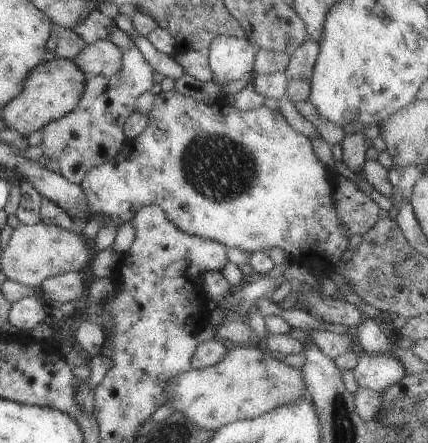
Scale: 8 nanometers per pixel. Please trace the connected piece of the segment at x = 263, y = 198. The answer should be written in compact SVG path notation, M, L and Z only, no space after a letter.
M162 91L155 96L155 105L153 109L147 114L147 125L144 130L132 140L125 140L123 149L99 167L93 167L91 171L87 171L84 175L83 181L80 183L83 193L87 197L87 209L89 209L89 217L87 222L91 221L93 217L101 215L103 217L103 227L107 223L113 223L115 227L119 227L125 221L132 221L136 211L146 205L158 205L167 219L177 227L177 229L188 233L189 235L199 236L201 238L219 241L226 246L238 247L253 253L259 250L269 250L272 247L279 247L283 251L289 253L291 259L296 261L300 266L306 266L311 270L329 270L333 269L339 261L347 248L351 247L355 240L347 237L347 231L343 229L343 223L339 221L339 211L335 207L333 199L334 174L327 169L326 165L321 163L321 160L315 155L311 140L307 136L295 131L285 121L285 117L281 115L280 111L261 106L252 110L239 110L234 106L222 101L217 101L213 104L207 105L203 101L195 100L195 98L185 96L179 92Z

